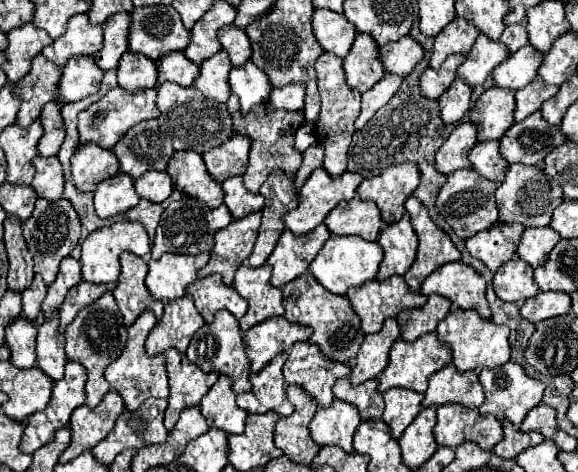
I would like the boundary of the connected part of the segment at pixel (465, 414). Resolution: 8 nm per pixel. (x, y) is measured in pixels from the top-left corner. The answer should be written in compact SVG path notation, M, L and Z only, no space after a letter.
M459 404L439 406L433 432L437 444L449 448L457 448L465 440L471 440L483 450L493 450L493 446L503 438L501 422L495 416L481 416L479 408L465 408Z

